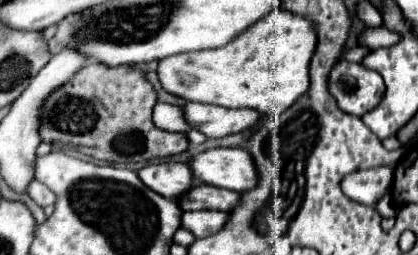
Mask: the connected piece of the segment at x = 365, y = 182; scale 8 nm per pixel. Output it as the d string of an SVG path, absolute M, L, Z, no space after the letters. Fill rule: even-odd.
M379 166L375 170L361 170L353 172L343 180L343 192L367 206L375 206L381 196L389 192L393 180L393 168L389 166Z

